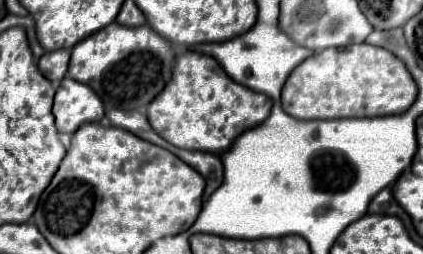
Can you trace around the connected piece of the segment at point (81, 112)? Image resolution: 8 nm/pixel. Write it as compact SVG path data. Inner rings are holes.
M66 76L56 92L52 112L58 132L74 134L80 124L100 120L104 116L104 106L92 88Z

